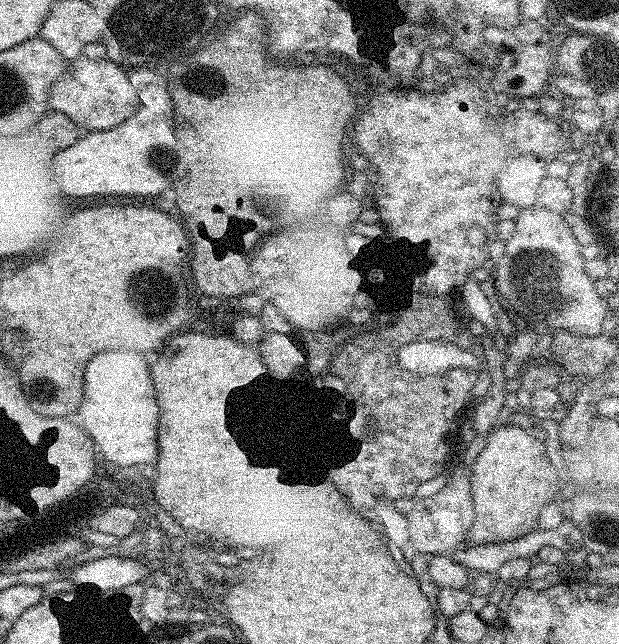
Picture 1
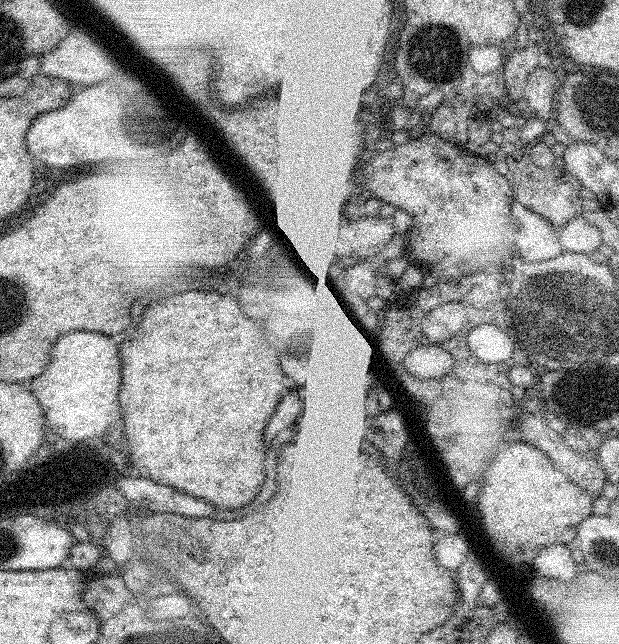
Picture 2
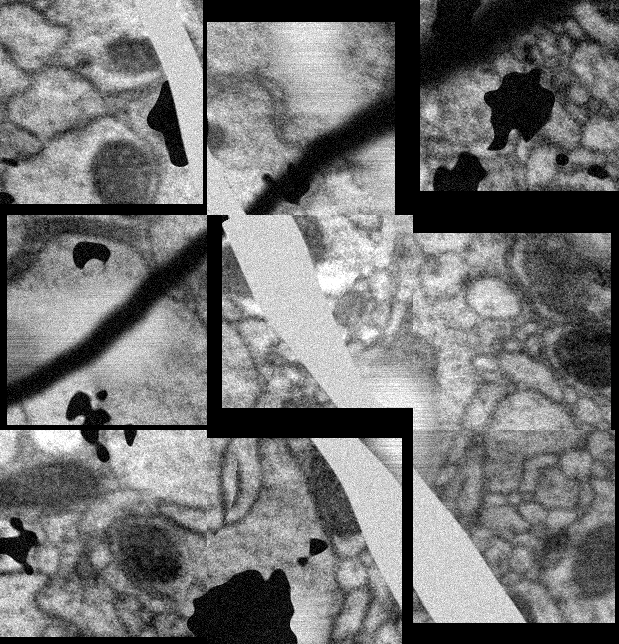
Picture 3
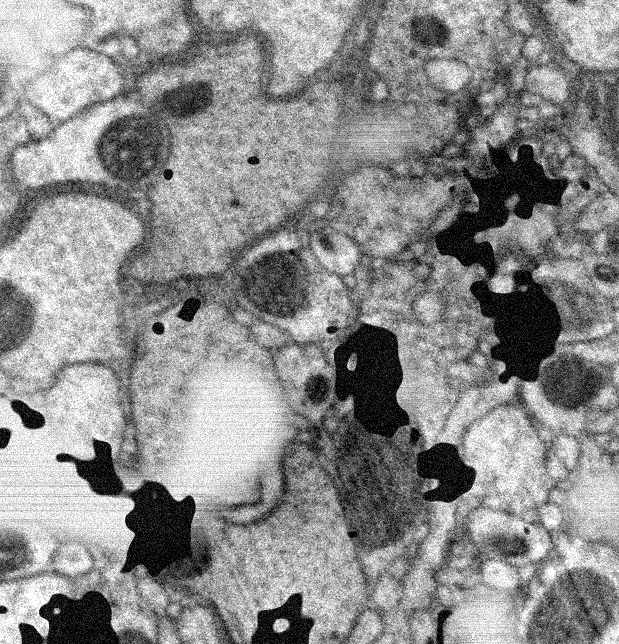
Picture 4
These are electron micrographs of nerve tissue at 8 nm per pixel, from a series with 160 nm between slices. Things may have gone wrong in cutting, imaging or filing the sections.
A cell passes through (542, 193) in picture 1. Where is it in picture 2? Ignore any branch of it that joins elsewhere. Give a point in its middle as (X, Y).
(581, 237)

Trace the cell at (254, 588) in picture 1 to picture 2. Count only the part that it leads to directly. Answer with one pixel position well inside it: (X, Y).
(348, 589)

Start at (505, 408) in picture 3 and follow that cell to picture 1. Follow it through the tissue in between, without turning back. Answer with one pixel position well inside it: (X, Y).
(512, 480)

